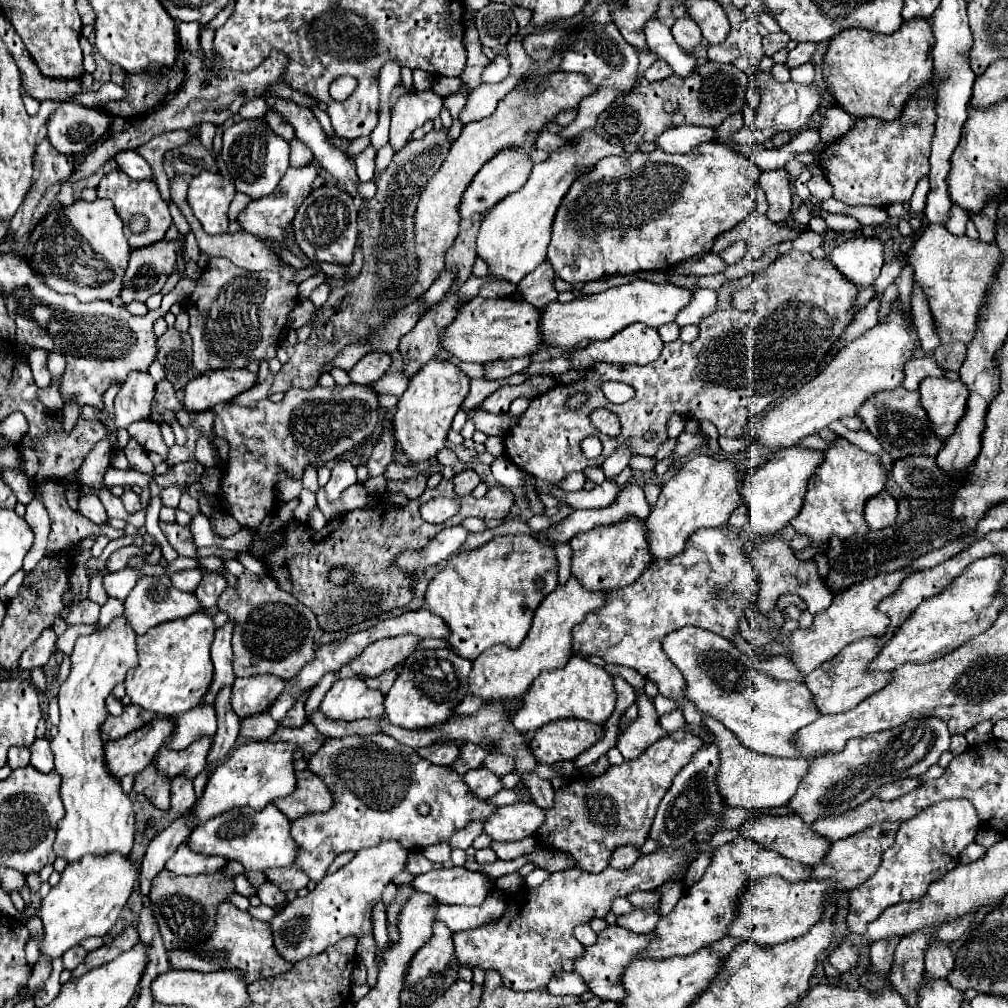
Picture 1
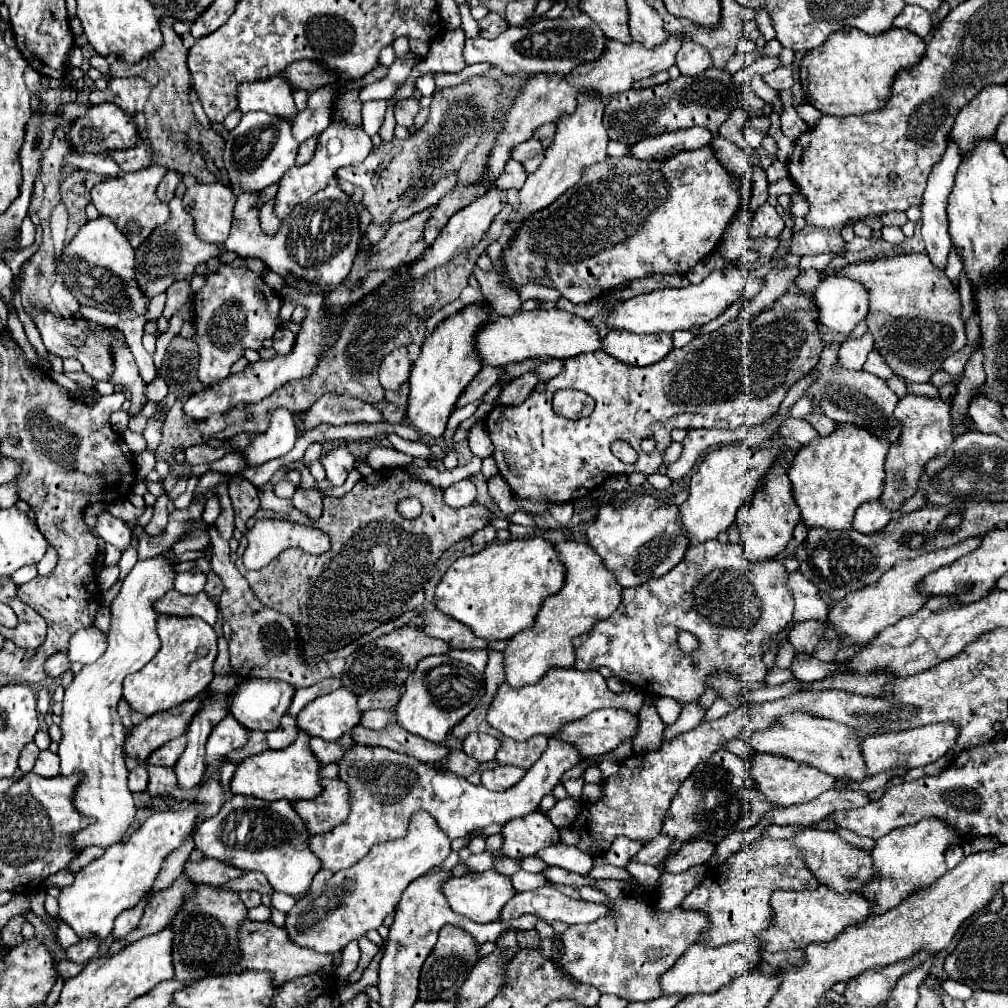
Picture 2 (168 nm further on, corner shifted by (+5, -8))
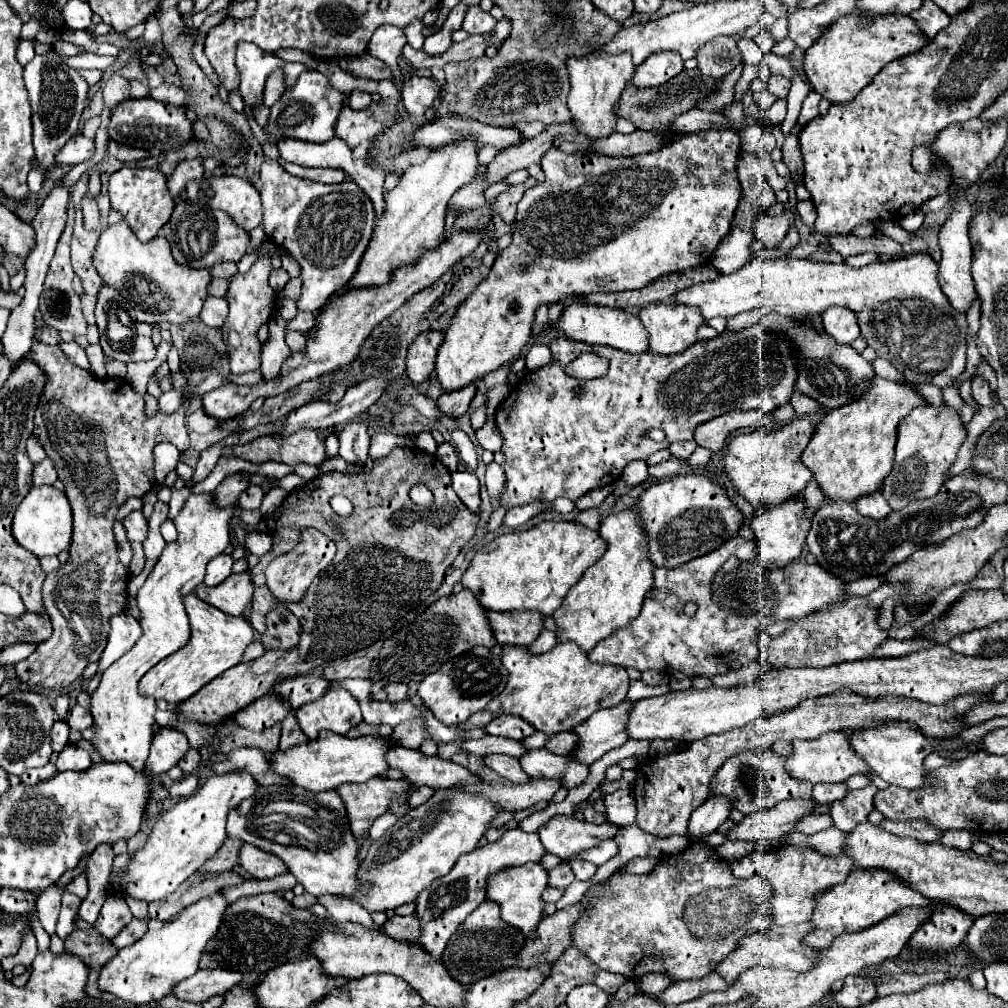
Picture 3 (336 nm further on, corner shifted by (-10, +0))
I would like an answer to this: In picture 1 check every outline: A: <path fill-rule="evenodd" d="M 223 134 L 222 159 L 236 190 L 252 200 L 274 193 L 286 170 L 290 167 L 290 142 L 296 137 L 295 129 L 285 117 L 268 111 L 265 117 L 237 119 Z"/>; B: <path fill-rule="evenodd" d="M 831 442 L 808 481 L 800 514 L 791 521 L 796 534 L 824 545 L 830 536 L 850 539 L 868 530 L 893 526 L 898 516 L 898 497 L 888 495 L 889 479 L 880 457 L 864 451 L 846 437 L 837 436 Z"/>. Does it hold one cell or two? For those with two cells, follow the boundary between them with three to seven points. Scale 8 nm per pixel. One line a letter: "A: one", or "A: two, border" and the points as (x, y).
A: two, border (263, 117), (275, 131), (288, 142)
B: two, border (887, 489), (885, 488), (871, 496), (863, 506), (863, 520), (869, 529)

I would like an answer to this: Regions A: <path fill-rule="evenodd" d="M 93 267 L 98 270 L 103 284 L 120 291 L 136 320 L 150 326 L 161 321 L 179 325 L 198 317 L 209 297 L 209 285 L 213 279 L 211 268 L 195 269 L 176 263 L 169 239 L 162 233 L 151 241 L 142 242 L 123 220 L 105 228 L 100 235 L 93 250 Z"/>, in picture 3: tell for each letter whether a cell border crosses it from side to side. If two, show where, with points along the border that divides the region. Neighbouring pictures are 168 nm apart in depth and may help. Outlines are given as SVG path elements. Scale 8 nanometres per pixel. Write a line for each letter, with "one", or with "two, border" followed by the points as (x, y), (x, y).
A: one

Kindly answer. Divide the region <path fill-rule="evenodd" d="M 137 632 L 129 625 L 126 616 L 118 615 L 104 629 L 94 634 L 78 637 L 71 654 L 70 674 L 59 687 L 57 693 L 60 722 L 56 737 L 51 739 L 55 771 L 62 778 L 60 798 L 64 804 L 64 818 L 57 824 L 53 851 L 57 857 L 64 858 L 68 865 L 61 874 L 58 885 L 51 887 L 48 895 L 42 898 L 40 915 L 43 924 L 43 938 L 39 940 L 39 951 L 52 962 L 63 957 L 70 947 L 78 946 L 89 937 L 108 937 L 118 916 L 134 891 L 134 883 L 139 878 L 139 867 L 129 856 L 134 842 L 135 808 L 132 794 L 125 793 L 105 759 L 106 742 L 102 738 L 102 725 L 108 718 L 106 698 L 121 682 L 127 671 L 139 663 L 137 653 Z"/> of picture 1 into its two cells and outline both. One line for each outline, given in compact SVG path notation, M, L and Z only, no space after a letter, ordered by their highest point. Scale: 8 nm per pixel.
M124 614L116 616L104 629L78 637L70 657L70 674L57 693L60 722L58 735L51 739L51 749L55 771L62 778L60 798L65 814L57 824L53 851L68 864L86 854L131 853L136 821L134 797L125 793L121 779L107 766L102 725L109 713L106 698L124 682L127 671L139 663L137 638L137 632Z
M118 851L104 855L86 854L79 861L69 863L61 874L60 883L51 887L48 895L42 898L39 917L43 924L43 938L39 940L39 951L52 962L57 957L63 957L66 950L78 946L86 938L108 937L110 930L117 923L118 916L134 891L134 883L139 878L139 870L135 860Z

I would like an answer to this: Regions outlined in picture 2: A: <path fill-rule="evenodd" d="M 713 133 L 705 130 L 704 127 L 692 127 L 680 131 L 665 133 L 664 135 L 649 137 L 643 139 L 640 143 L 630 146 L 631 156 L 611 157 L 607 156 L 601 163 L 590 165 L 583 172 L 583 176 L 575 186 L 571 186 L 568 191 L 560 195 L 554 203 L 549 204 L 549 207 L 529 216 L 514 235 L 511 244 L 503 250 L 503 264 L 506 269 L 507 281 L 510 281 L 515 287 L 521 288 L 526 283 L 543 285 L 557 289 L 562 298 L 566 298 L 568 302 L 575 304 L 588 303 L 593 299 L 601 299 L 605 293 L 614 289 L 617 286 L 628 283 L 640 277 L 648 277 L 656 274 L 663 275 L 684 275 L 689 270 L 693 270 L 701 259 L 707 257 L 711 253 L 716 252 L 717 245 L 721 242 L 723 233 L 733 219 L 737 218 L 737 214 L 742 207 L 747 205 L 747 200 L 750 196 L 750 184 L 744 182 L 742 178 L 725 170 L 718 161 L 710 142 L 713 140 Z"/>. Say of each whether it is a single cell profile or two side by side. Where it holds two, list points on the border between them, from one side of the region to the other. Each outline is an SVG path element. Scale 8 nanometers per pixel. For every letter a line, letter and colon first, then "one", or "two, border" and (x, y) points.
A: two, border (709, 144), (707, 143), (693, 149), (679, 150), (661, 159), (642, 159), (631, 156)

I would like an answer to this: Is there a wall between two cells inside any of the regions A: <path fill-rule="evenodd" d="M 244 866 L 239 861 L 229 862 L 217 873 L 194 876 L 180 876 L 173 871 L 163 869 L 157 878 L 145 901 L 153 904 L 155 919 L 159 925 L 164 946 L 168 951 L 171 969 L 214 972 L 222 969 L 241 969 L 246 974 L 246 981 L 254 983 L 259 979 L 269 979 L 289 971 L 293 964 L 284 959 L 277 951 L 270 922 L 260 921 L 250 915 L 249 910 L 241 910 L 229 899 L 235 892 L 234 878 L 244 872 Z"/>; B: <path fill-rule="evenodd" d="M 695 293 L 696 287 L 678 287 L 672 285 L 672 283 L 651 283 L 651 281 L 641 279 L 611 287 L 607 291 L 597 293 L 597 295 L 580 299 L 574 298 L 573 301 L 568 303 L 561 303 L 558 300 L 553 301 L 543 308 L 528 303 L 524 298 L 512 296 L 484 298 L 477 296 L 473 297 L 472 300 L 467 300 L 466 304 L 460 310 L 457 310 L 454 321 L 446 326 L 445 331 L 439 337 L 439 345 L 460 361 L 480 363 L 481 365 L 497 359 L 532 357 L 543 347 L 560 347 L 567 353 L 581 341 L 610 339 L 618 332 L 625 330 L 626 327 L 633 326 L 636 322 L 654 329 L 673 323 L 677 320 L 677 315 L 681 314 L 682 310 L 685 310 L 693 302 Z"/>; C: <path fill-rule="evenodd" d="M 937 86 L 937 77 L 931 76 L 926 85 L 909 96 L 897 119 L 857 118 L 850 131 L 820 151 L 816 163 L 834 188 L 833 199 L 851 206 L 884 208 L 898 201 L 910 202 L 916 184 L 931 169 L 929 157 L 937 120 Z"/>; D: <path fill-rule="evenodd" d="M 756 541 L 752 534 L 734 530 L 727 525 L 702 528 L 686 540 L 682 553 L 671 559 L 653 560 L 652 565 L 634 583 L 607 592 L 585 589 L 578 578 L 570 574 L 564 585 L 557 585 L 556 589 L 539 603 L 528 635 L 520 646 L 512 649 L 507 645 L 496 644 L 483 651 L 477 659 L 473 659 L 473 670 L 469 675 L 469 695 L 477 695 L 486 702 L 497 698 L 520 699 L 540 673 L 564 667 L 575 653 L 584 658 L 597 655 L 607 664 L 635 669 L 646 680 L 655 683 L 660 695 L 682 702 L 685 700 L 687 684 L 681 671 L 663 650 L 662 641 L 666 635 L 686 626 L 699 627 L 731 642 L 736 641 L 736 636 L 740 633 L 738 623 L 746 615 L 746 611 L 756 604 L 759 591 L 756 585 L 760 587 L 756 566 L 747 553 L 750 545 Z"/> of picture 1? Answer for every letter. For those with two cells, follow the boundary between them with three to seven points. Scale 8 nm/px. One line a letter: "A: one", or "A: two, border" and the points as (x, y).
A: two, border (228, 902), (223, 902), (217, 908), (216, 925), (212, 933), (201, 945), (168, 951)
B: two, border (543, 308), (540, 328), (545, 346)
C: one
D: two, border (606, 592), (604, 604), (593, 610), (571, 630), (572, 650), (574, 652)

